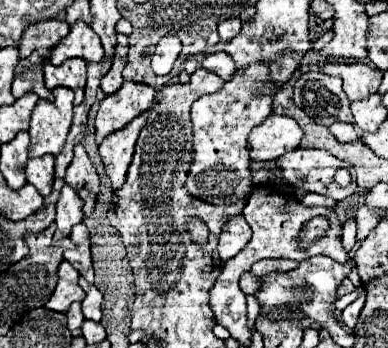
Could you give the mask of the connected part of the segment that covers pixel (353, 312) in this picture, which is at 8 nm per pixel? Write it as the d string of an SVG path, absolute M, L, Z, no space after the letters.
M361 288L361 296L359 296L353 304L349 304L349 306L343 310L343 314L341 314L341 320L343 320L343 324L345 324L347 328L351 328L351 330L355 328L363 304L365 304L365 292L363 292L363 288Z

